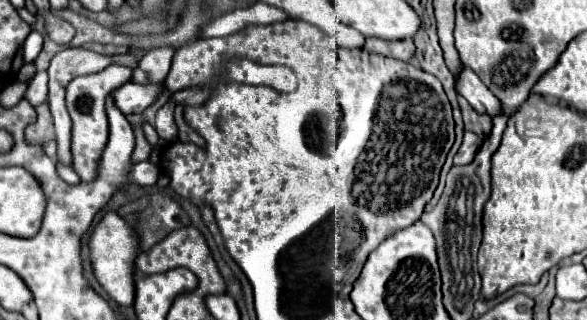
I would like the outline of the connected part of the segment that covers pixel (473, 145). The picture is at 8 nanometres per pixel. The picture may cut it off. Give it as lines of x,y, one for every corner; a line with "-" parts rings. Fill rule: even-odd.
465,130
463,143
461,143
461,147
459,147
457,157
453,159
453,163
455,163
455,165
467,165
467,163
471,163
482,143
483,140
480,140
477,135

